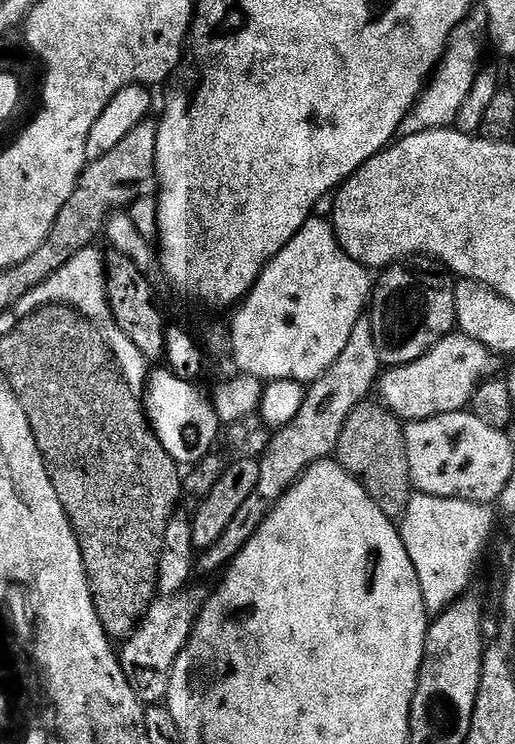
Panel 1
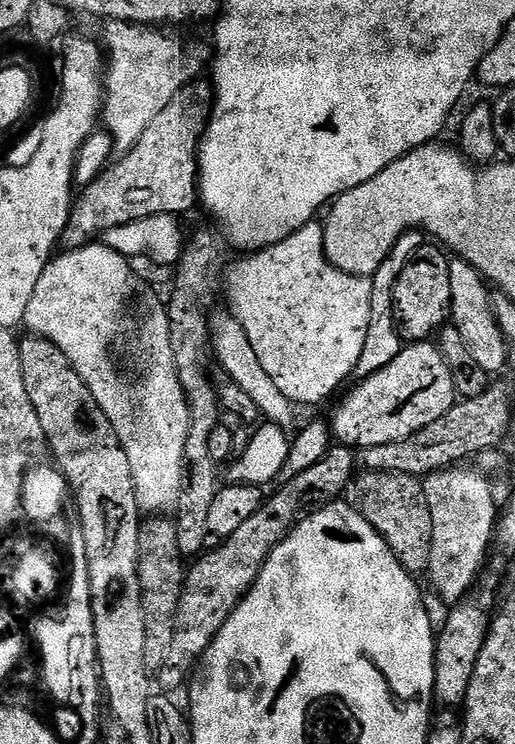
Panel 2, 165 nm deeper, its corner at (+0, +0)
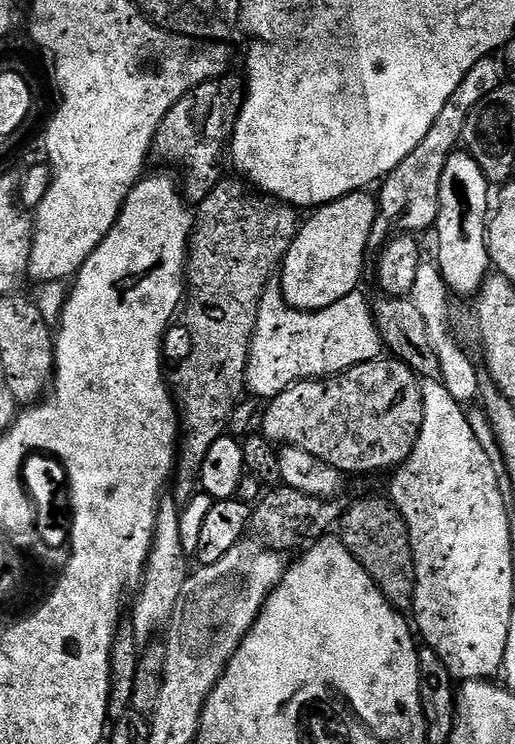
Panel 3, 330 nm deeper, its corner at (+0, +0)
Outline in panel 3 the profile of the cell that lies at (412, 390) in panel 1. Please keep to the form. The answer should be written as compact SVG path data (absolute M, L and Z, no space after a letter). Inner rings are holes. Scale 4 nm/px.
M379 358L372 361L366 361L364 364L354 365L353 368L346 369L339 375L329 376L327 379L301 380L293 384L291 388L286 389L280 396L270 400L268 409L262 412L262 432L273 444L277 446L292 445L301 448L307 454L312 454L314 458L321 459L324 463L336 467L340 473L349 474L349 472L384 472L395 470L408 459L408 456L414 450L418 442L418 434L422 430L422 418L424 417L424 398L426 392L422 387L421 381L411 368L406 367L402 361L395 358Z

